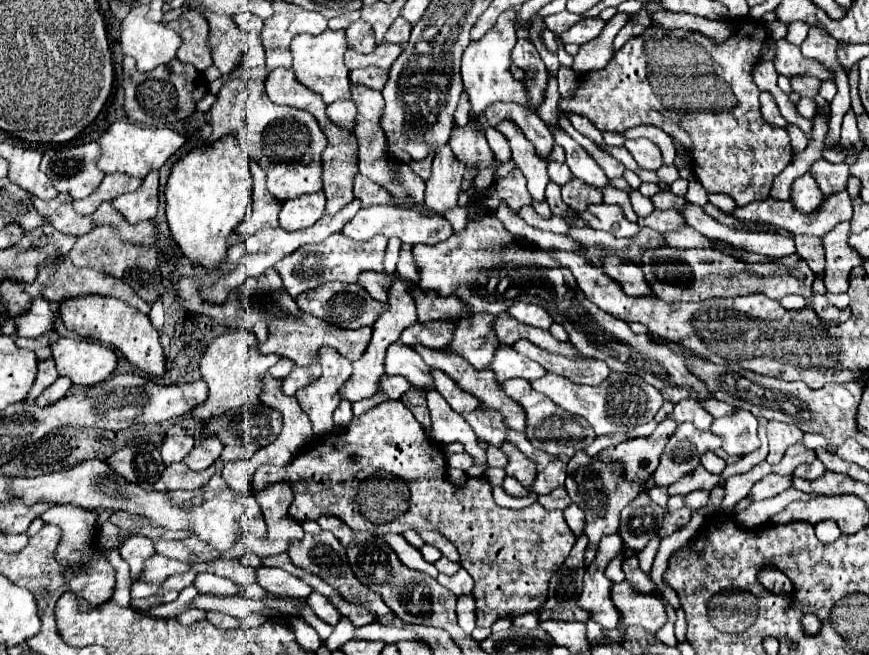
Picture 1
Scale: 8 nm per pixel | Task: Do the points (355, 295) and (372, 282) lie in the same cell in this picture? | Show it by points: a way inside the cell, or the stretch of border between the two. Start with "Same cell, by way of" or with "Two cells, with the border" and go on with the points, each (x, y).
Two cells, with the border (356, 281), (357, 284), (361, 285), (366, 291), (368, 291), (368, 293), (374, 299), (377, 299), (377, 302), (387, 304)

